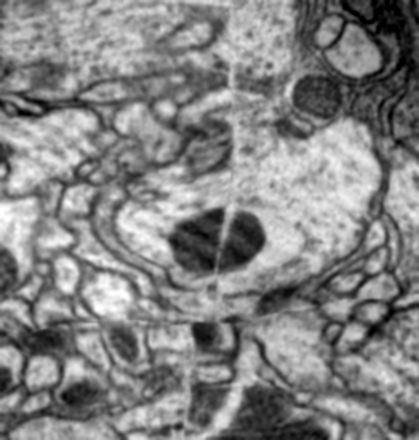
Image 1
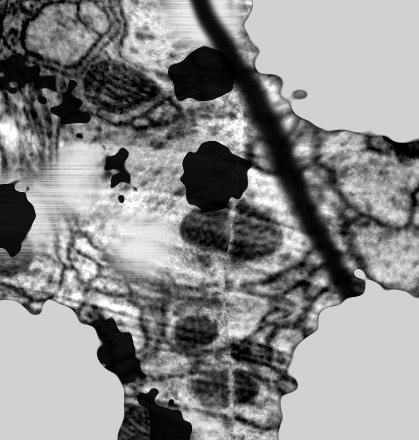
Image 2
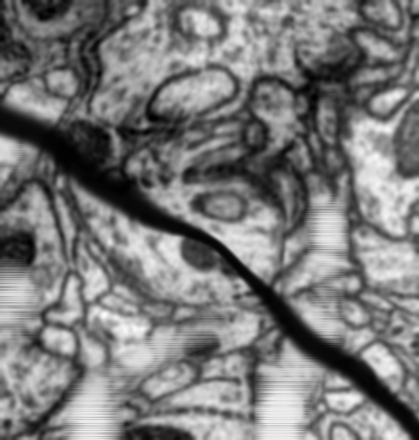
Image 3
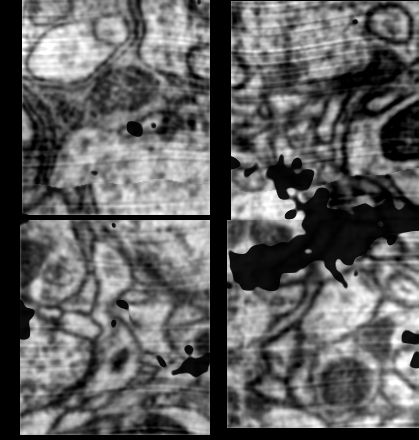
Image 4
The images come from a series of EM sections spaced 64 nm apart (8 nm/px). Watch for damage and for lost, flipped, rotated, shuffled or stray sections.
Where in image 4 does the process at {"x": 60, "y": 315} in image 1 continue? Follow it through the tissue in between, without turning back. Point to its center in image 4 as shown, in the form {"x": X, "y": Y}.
{"x": 394, "y": 327}

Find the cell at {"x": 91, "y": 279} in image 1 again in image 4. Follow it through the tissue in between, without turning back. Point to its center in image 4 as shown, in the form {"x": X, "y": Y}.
{"x": 344, "y": 305}

